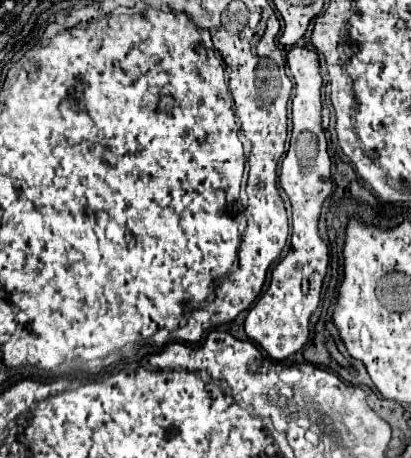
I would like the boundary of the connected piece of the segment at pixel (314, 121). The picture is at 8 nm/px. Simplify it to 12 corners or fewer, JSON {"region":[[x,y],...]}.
{"region":[[293,47],[291,147],[279,185],[291,247],[249,309],[247,337],[277,361],[309,339],[333,191],[319,57]]}

